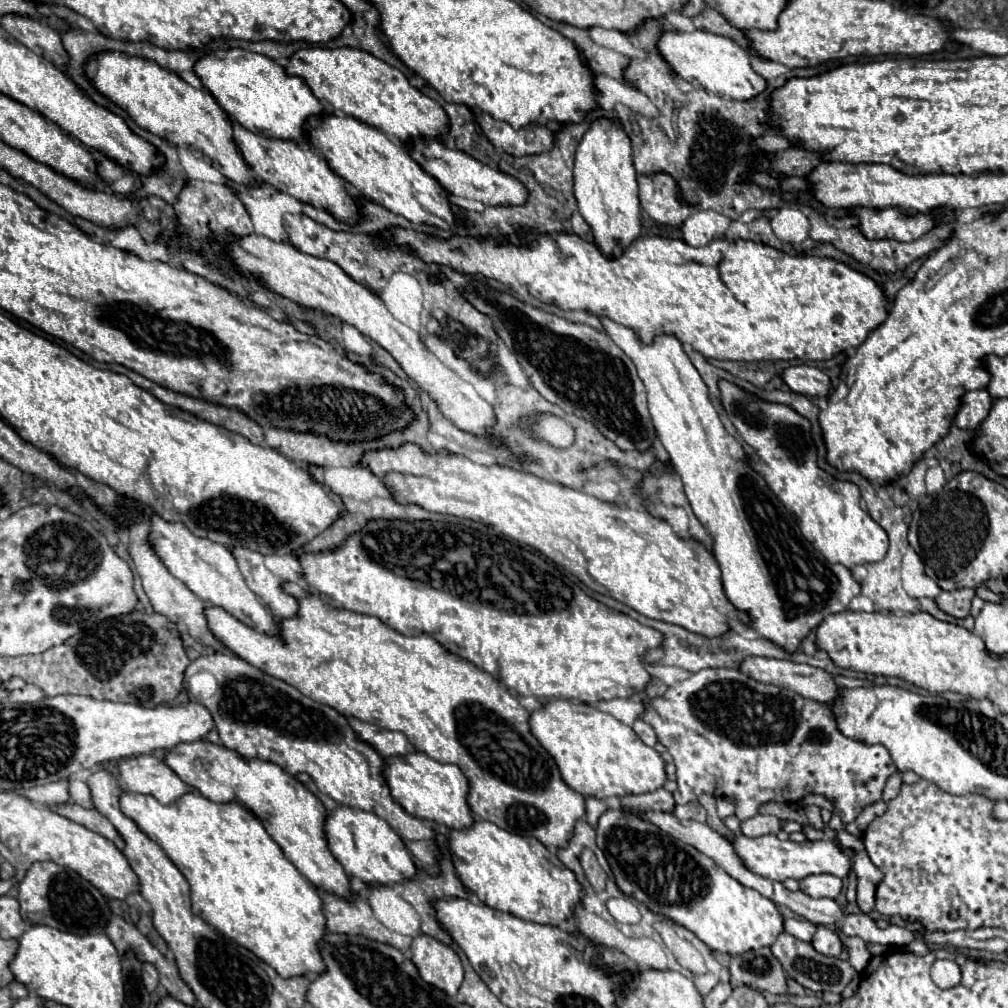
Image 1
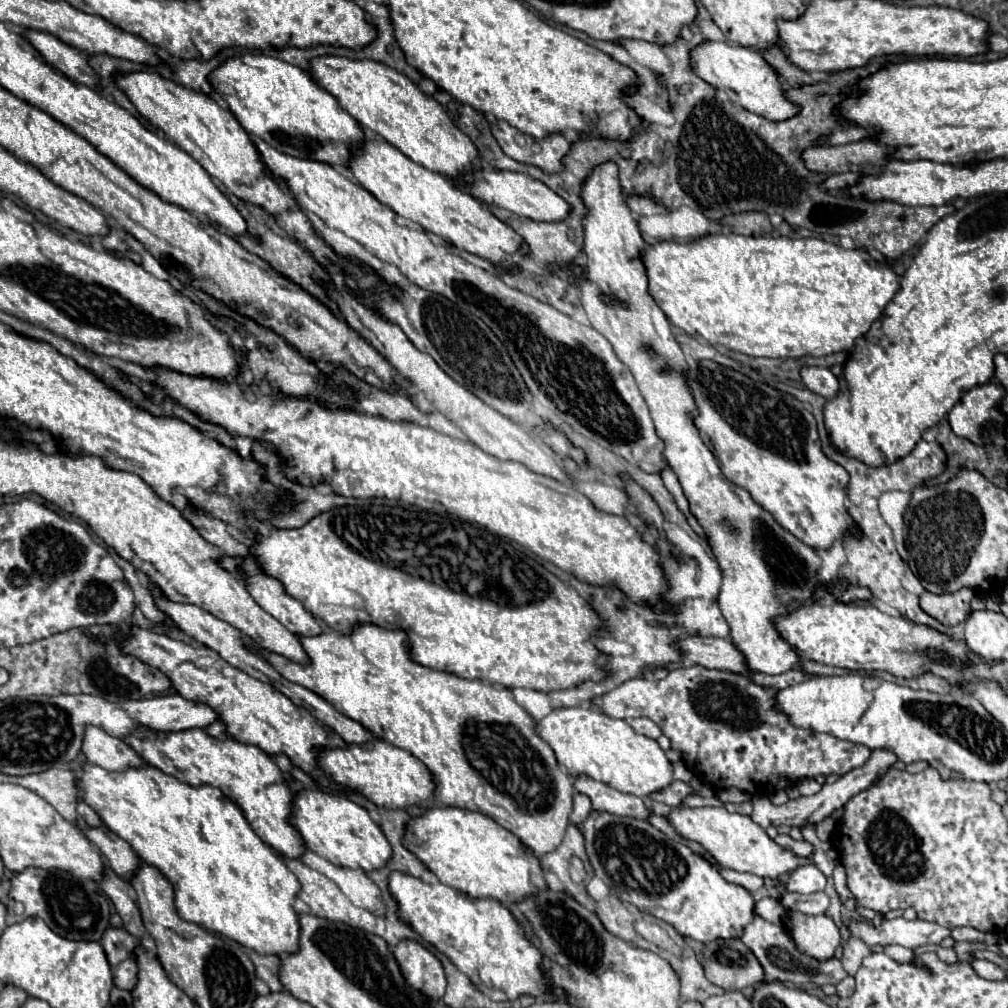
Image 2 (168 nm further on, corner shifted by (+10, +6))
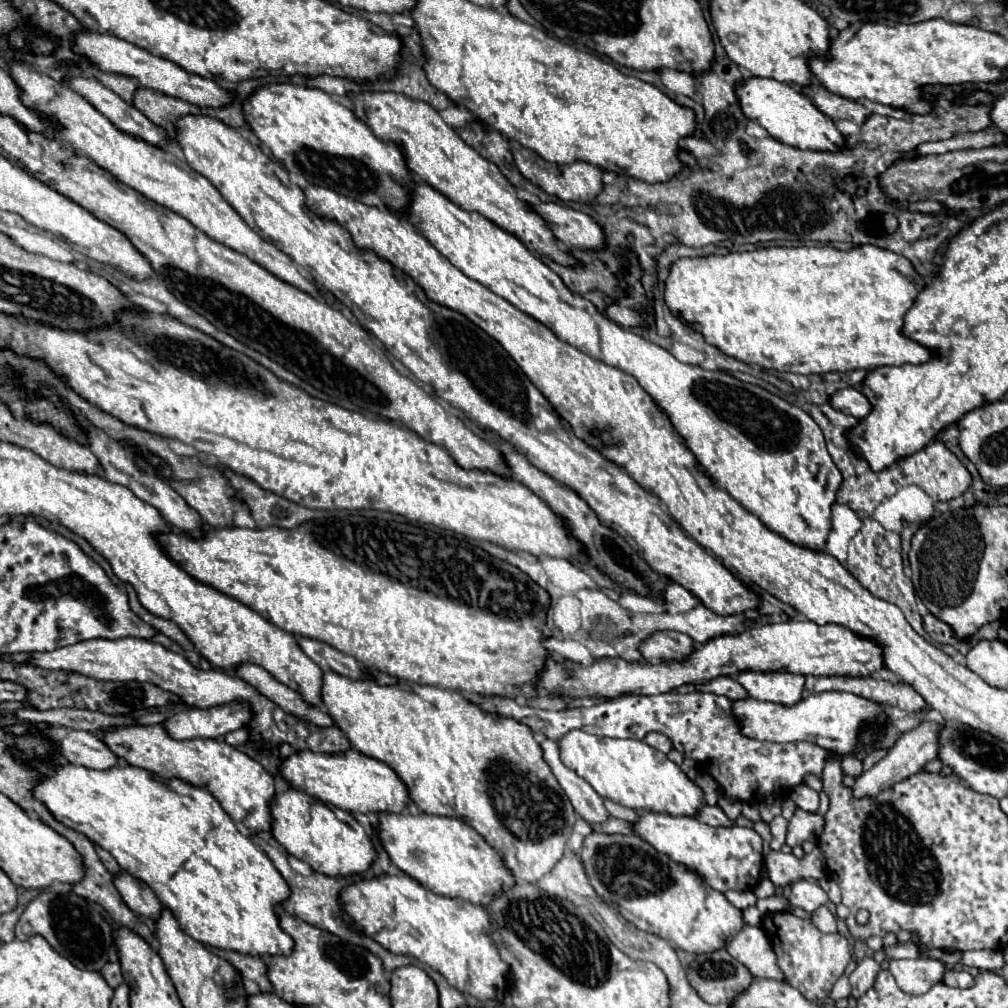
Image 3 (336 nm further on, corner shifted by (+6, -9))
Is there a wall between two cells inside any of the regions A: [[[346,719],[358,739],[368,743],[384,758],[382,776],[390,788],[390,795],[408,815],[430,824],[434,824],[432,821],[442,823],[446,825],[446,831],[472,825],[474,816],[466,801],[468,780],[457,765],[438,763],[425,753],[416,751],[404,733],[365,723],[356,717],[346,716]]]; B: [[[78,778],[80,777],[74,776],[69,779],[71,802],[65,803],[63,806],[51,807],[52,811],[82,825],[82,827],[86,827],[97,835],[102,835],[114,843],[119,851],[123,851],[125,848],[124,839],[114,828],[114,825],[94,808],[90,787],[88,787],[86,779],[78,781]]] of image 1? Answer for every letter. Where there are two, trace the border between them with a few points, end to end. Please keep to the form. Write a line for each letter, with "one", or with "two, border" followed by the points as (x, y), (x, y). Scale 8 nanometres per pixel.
A: two, border (415, 751), (386, 756), (384, 758)
B: two, border (71, 802), (73, 801), (85, 808), (94, 808)

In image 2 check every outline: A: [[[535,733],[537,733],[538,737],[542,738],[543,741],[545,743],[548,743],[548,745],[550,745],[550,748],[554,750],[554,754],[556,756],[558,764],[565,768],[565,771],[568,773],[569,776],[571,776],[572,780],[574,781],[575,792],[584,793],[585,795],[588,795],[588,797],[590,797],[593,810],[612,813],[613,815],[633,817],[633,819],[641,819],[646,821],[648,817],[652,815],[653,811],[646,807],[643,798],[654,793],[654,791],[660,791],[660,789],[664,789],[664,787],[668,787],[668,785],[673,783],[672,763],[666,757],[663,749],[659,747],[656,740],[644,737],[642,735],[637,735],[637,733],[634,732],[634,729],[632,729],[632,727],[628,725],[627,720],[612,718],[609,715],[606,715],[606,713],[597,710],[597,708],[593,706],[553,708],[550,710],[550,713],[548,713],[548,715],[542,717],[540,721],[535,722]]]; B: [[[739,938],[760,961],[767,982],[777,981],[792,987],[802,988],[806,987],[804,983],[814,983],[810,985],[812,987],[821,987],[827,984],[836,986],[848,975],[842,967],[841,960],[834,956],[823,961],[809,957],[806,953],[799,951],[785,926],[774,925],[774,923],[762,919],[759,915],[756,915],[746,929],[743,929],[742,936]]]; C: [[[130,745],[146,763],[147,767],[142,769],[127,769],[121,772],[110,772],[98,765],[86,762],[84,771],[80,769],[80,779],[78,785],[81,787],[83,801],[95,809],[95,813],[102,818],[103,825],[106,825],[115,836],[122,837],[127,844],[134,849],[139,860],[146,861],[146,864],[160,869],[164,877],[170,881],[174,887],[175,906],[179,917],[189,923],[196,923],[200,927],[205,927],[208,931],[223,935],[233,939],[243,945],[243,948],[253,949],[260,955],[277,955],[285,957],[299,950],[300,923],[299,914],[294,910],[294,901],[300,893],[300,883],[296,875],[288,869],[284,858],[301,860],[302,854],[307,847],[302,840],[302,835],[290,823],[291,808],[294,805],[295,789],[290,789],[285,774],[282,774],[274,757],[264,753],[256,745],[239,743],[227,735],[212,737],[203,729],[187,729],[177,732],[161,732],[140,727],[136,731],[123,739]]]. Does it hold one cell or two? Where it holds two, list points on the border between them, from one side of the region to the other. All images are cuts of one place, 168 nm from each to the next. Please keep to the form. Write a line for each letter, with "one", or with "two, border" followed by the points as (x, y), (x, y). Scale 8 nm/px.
A: two, border (573, 780), (580, 774), (583, 774), (604, 782), (621, 792), (628, 792), (642, 798)
B: one
C: two, border (148, 765), (155, 766), (187, 784), (217, 786), (242, 811), (252, 829), (283, 858)

